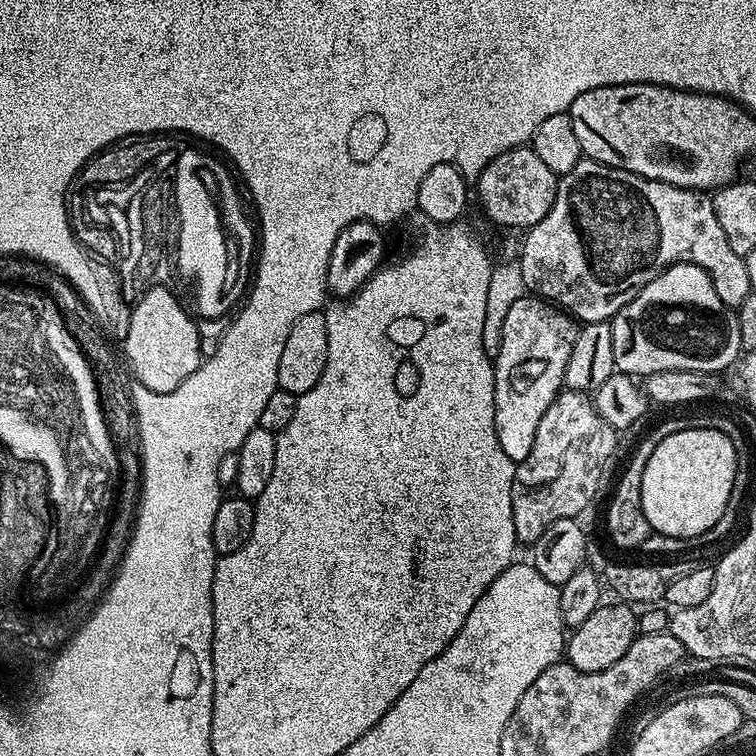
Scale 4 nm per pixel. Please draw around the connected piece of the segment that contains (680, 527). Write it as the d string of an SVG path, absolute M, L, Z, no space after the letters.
M686 429L680 433L663 438L646 462L642 470L640 485L642 486L642 510L646 514L646 522L650 522L653 533L668 536L672 540L688 539L710 530L722 518L727 508L728 499L734 486L736 472L735 446L730 437L714 429Z

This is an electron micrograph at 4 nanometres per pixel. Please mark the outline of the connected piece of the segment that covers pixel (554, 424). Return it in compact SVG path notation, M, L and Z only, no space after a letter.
M561 391L550 402L550 410L542 414L538 430L534 430L534 446L524 461L516 465L516 482L512 490L514 506L514 530L521 545L531 546L548 527L559 520L579 517L580 511L591 502L600 488L600 475L604 472L604 463L612 456L616 448L617 429L610 427L598 414L593 397L586 392Z

